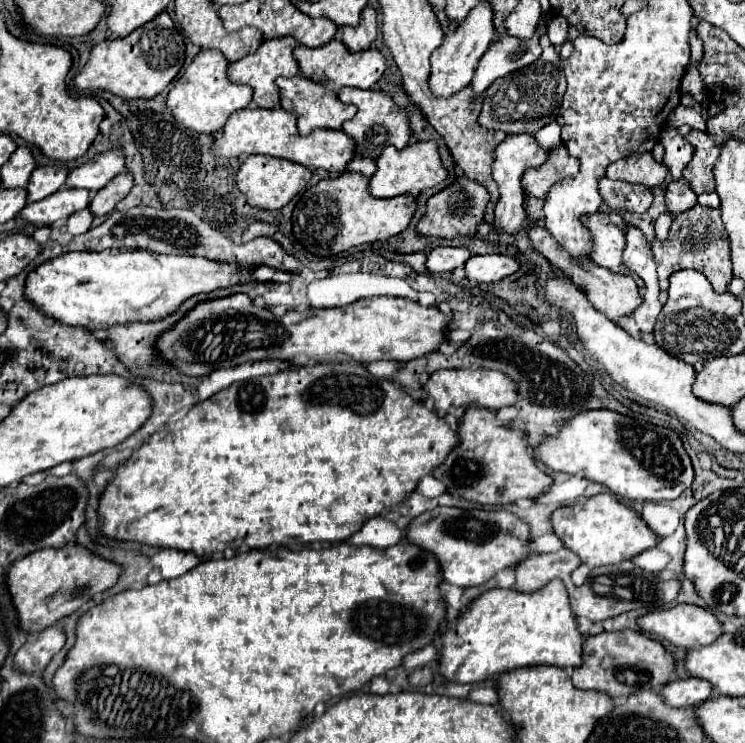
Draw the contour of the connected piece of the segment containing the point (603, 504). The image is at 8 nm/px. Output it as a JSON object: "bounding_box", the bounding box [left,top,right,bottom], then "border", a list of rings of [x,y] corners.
{"bounding_box":[551,494,657,586],"border":[[[597,494],[583,498],[571,506],[557,508],[551,514],[551,526],[553,534],[563,542],[563,546],[581,558],[579,568],[571,572],[575,586],[581,586],[593,568],[631,560],[639,552],[657,544],[657,536],[641,522],[641,518],[631,508],[619,504],[611,494]]]}

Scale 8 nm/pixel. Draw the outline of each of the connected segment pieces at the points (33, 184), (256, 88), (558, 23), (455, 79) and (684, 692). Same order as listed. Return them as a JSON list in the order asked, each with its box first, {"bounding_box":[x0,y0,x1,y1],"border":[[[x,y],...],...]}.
[{"bounding_box":[25,166,67,202],"border":[[[43,166],[35,168],[25,190],[27,190],[27,202],[39,202],[47,198],[49,194],[55,194],[59,188],[63,188],[67,178],[67,168],[63,166]]]},{"bounding_box":[227,36,299,108],"border":[[[283,36],[283,38],[275,38],[275,40],[263,40],[261,46],[257,48],[257,52],[253,52],[253,54],[227,66],[227,78],[233,84],[251,86],[253,88],[253,102],[259,108],[275,108],[275,106],[279,106],[279,90],[275,86],[275,78],[293,76],[289,72],[299,72],[299,66],[291,54],[293,48],[295,48],[295,40],[291,36]]]},{"bounding_box":[547,16,569,48],"border":[[[555,16],[555,18],[549,22],[547,36],[549,36],[549,40],[551,40],[551,44],[553,44],[555,48],[563,46],[563,44],[569,40],[569,36],[567,36],[567,30],[569,30],[569,26],[567,26],[567,20],[563,20],[563,18],[559,18],[559,16]]]},{"bounding_box":[429,4,493,98],"border":[[[479,4],[471,14],[457,26],[457,30],[443,40],[443,44],[431,54],[431,76],[429,76],[429,88],[435,98],[449,98],[463,88],[471,84],[471,78],[475,74],[475,68],[479,64],[479,58],[487,52],[493,38],[493,26],[491,26],[491,8],[485,4]]]},{"bounding_box":[659,678,713,706],"border":[[[687,678],[663,684],[659,688],[659,694],[669,706],[699,706],[699,702],[705,702],[713,694],[713,690],[709,682]]]}]

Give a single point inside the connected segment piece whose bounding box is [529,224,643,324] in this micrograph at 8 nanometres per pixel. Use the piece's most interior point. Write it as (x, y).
(617, 296)

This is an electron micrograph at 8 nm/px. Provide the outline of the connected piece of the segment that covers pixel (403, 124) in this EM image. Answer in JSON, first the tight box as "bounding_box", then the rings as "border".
{"bounding_box":[337,88,411,160],"border":[[[341,88],[337,92],[339,100],[345,104],[353,104],[357,106],[357,114],[349,120],[343,122],[341,130],[355,142],[355,156],[361,158],[371,158],[377,160],[379,154],[387,148],[387,146],[395,146],[395,148],[405,148],[407,140],[411,136],[409,130],[409,122],[403,110],[399,110],[395,106],[395,102],[391,100],[391,94],[381,92],[381,90],[359,90],[359,88]]]}

